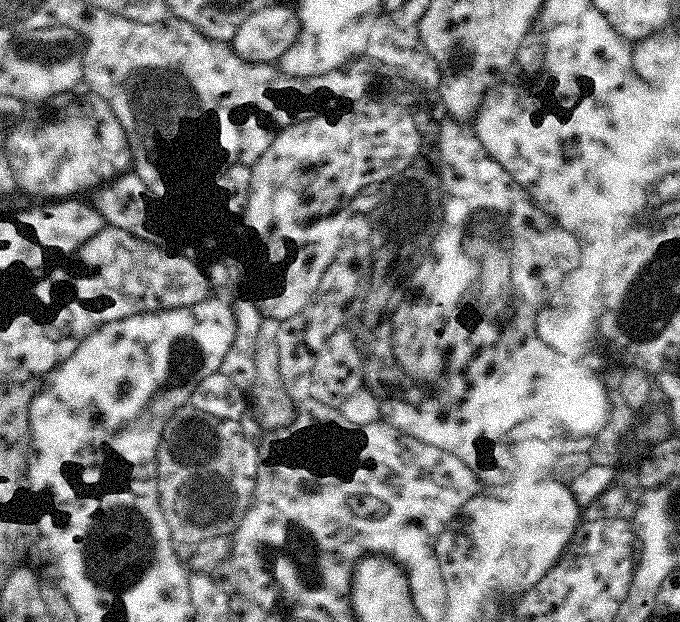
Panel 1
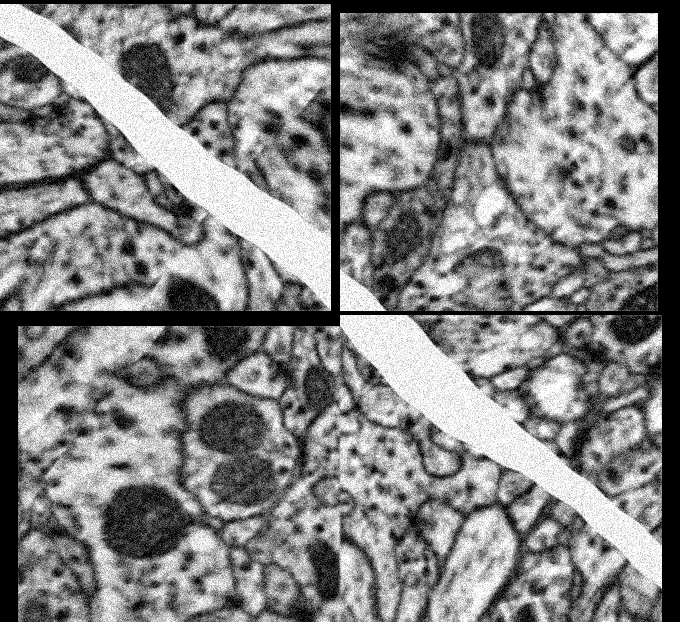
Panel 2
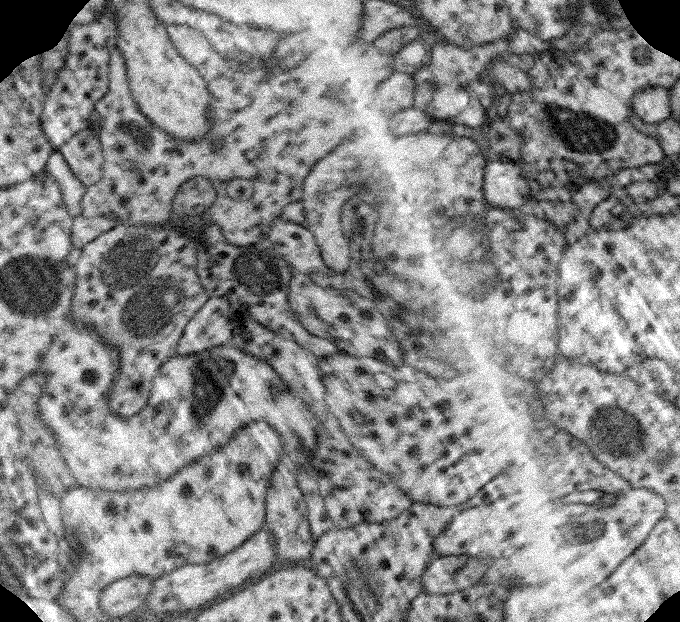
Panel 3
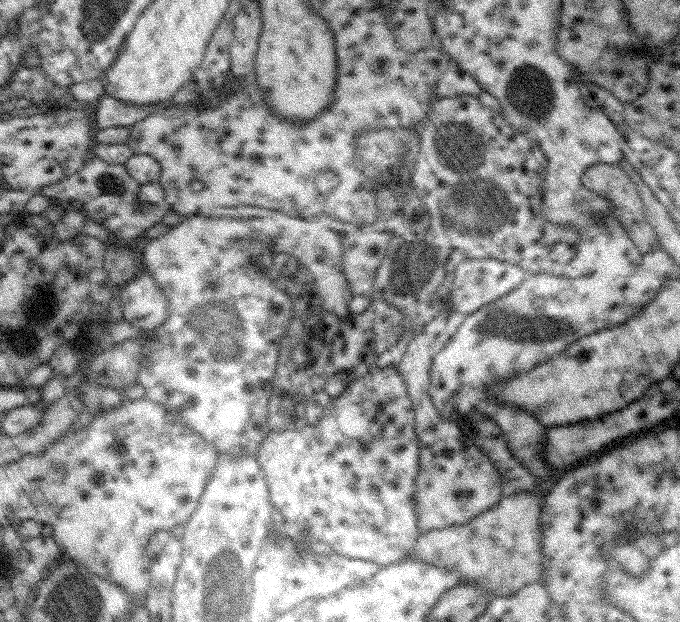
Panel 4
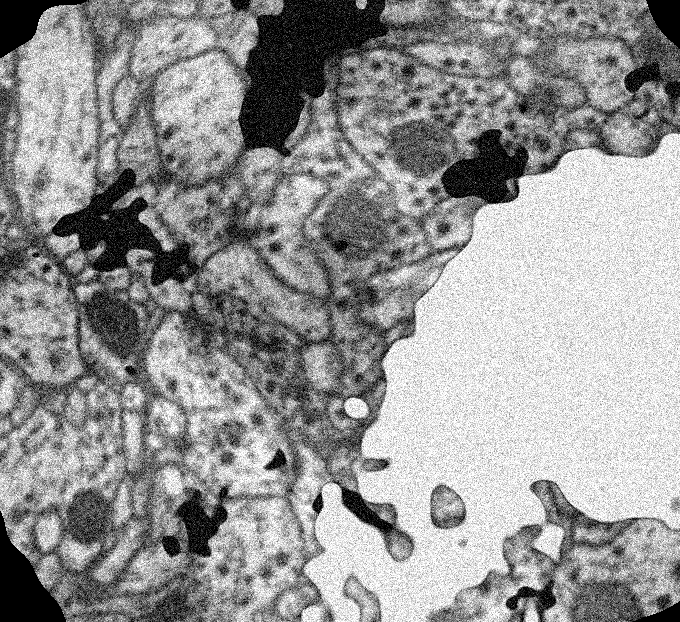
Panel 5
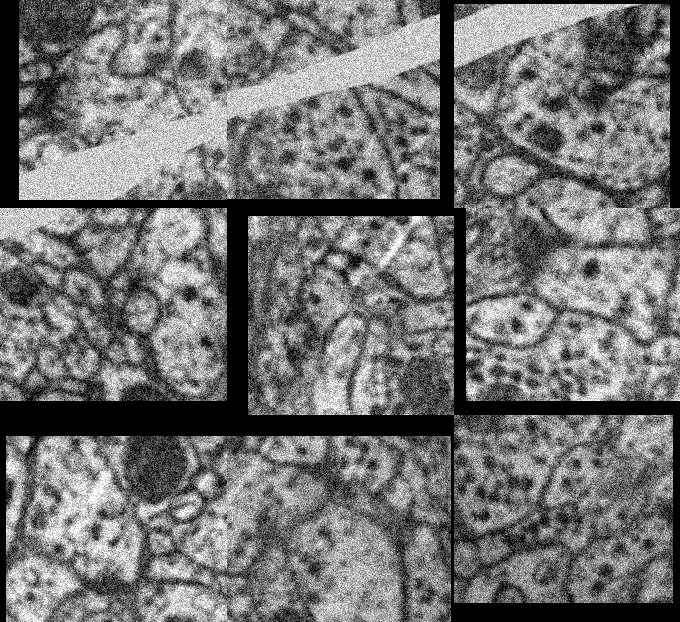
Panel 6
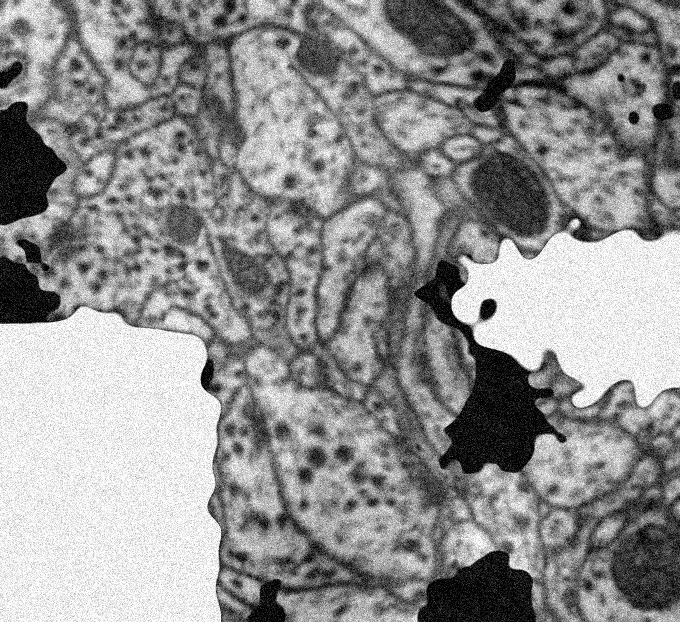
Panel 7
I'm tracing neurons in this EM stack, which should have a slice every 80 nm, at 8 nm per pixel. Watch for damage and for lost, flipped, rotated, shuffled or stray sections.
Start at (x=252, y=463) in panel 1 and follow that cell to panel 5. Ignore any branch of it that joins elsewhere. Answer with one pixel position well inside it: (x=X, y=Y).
(x=435, y=134)

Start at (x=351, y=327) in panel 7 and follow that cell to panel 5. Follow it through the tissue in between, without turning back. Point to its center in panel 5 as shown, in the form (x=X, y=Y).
(x=320, y=365)

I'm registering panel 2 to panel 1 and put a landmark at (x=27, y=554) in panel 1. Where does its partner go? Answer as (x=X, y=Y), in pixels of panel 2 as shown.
(x=41, y=522)

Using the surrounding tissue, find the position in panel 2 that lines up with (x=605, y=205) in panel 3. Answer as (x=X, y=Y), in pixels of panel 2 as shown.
(x=623, y=245)

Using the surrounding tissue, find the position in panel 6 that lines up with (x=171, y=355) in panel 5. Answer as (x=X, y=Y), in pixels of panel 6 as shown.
(x=182, y=369)

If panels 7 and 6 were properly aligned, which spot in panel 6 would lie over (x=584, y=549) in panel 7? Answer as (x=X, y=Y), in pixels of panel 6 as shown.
(x=126, y=31)

